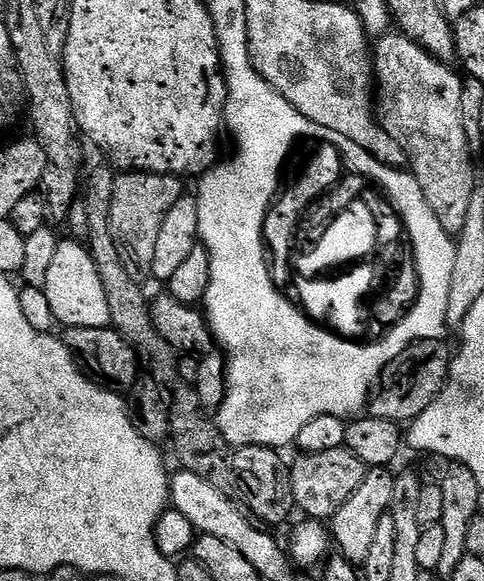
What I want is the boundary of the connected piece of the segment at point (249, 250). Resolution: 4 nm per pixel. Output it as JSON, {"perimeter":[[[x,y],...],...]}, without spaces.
{"perimeter":[[[234,79],[231,87],[230,81],[224,81],[224,86],[228,88],[228,98],[224,104],[224,124],[227,136],[228,133],[232,136],[233,147],[228,161],[221,160],[199,178],[200,190],[195,190],[194,193],[198,203],[200,241],[210,255],[210,281],[202,305],[206,310],[208,328],[211,329],[219,348],[226,354],[228,389],[224,393],[224,402],[218,410],[220,416],[218,428],[221,435],[233,447],[291,446],[296,440],[298,431],[302,431],[302,427],[306,427],[310,419],[318,419],[318,415],[352,419],[363,414],[369,404],[370,394],[384,370],[393,361],[403,358],[408,345],[414,341],[438,341],[445,336],[448,300],[440,297],[440,255],[444,255],[444,245],[440,243],[451,243],[454,237],[444,230],[442,223],[438,223],[434,211],[428,213],[428,249],[416,249],[413,241],[424,241],[424,237],[420,237],[420,233],[412,233],[412,229],[403,226],[398,243],[406,243],[406,247],[412,251],[412,269],[420,273],[414,279],[414,297],[420,295],[420,289],[424,291],[430,289],[430,295],[426,295],[426,299],[420,301],[418,309],[410,315],[408,322],[401,325],[396,333],[384,341],[384,344],[376,345],[376,348],[356,349],[350,345],[341,345],[340,341],[312,329],[311,325],[297,317],[296,313],[280,300],[280,297],[276,297],[276,293],[273,293],[268,283],[268,277],[265,276],[260,261],[260,222],[266,219],[274,201],[246,201],[244,195],[238,193],[238,183],[246,183],[246,179],[240,181],[240,169],[242,169],[240,155],[246,155],[244,159],[256,161],[256,153],[250,151],[250,135],[246,141],[246,115],[250,117],[250,97],[248,97],[248,87],[236,87]]]}

